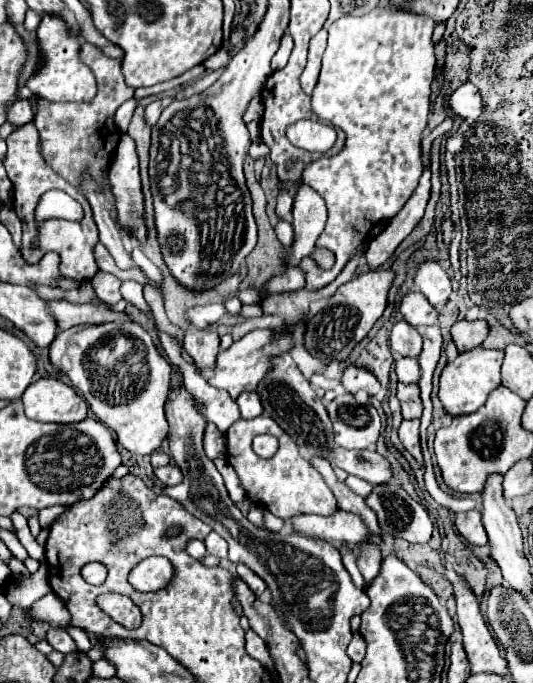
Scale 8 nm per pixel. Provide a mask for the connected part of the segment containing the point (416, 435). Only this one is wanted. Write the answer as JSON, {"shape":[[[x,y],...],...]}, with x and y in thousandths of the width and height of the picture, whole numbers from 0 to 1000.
{"shape":[[[758,613],[754,622],[750,622],[747,637],[750,637],[758,654],[780,669],[780,675],[795,678],[795,669],[792,669],[792,660],[788,660],[788,631],[784,631],[784,625],[788,625],[784,613],[773,613],[773,616]]]}

